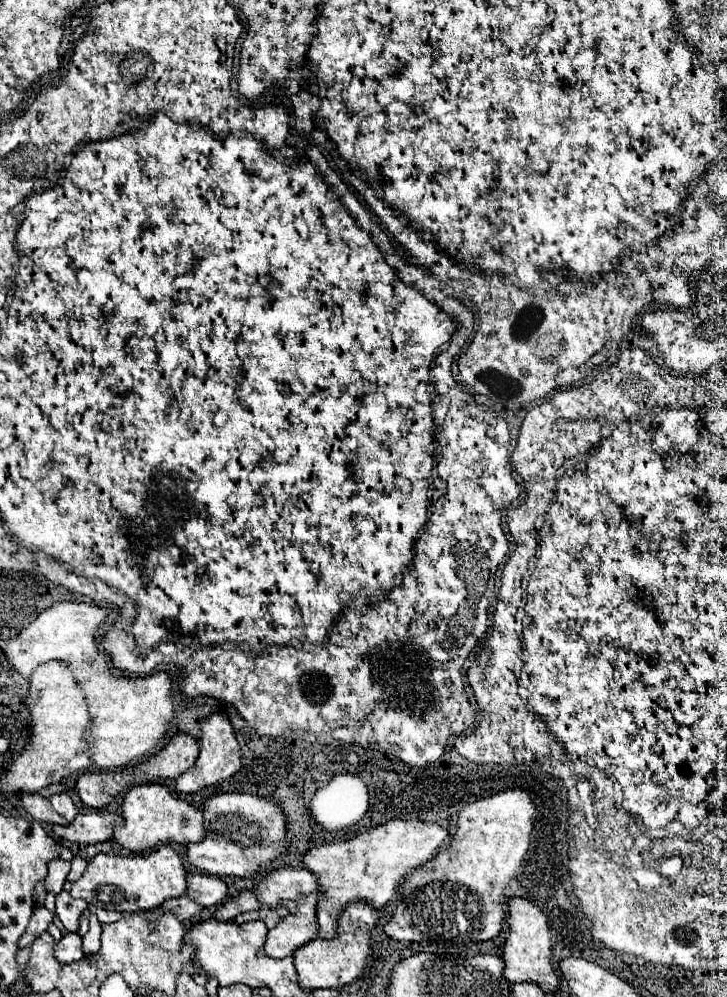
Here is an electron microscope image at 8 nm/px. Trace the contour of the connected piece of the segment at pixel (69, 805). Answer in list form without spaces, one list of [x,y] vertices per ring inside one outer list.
[[[60,793],[60,795],[50,797],[50,803],[52,803],[52,807],[54,807],[68,823],[74,821],[74,817],[76,817],[76,807],[74,807],[72,799],[70,799],[66,793]]]

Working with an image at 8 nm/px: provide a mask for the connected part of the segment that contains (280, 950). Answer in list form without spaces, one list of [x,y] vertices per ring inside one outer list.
[[[320,893],[298,897],[298,913],[286,915],[274,929],[268,931],[262,953],[272,959],[282,959],[294,953],[298,947],[316,937],[316,901]]]

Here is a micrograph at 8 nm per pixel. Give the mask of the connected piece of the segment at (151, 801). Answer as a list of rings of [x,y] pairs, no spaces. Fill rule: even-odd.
[[[138,785],[132,787],[124,801],[122,801],[122,825],[114,825],[114,841],[118,845],[122,845],[124,849],[132,851],[132,853],[142,853],[148,851],[156,845],[162,843],[180,843],[180,845],[188,845],[188,843],[196,843],[204,839],[204,825],[202,825],[202,813],[200,809],[192,807],[186,801],[180,801],[176,797],[172,797],[172,793],[168,791],[166,785]]]

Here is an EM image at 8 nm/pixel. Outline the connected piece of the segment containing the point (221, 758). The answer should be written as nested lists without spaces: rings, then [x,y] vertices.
[[[212,713],[202,723],[202,737],[200,737],[200,755],[196,763],[176,779],[176,789],[182,793],[196,793],[208,785],[220,783],[230,779],[240,769],[240,747],[232,725],[224,713]]]

